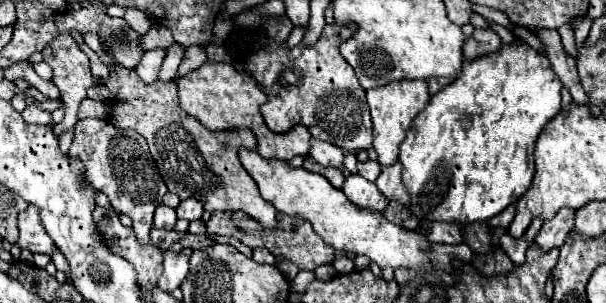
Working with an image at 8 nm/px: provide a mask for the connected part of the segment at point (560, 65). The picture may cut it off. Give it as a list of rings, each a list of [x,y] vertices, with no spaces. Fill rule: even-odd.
[[[536,28],[534,34],[544,44],[546,56],[550,58],[556,76],[570,90],[572,100],[576,100],[578,104],[586,104],[588,98],[586,98],[586,94],[584,94],[582,86],[580,86],[580,78],[578,78],[578,70],[576,70],[576,60],[564,50],[564,46],[560,42],[560,34],[556,30],[546,30],[546,28],[540,28],[540,30]]]

